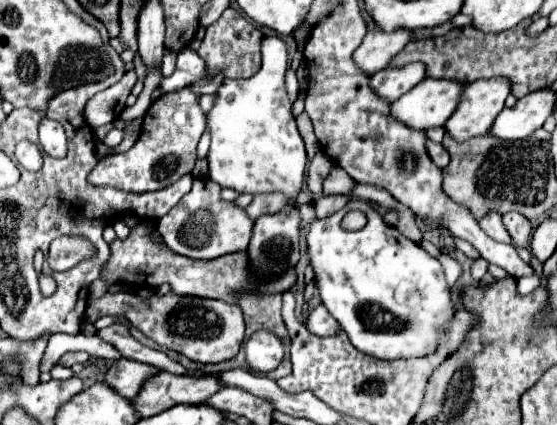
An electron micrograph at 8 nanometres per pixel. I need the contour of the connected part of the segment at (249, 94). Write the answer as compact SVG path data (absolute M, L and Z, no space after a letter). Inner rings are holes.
M263 36L261 56L263 66L255 76L247 80L223 78L223 84L213 94L215 104L207 112L207 128L211 134L207 152L209 178L221 188L231 188L239 194L281 192L287 196L285 210L291 210L303 186L307 154L295 116L291 114L293 102L285 90L285 42L277 36Z

